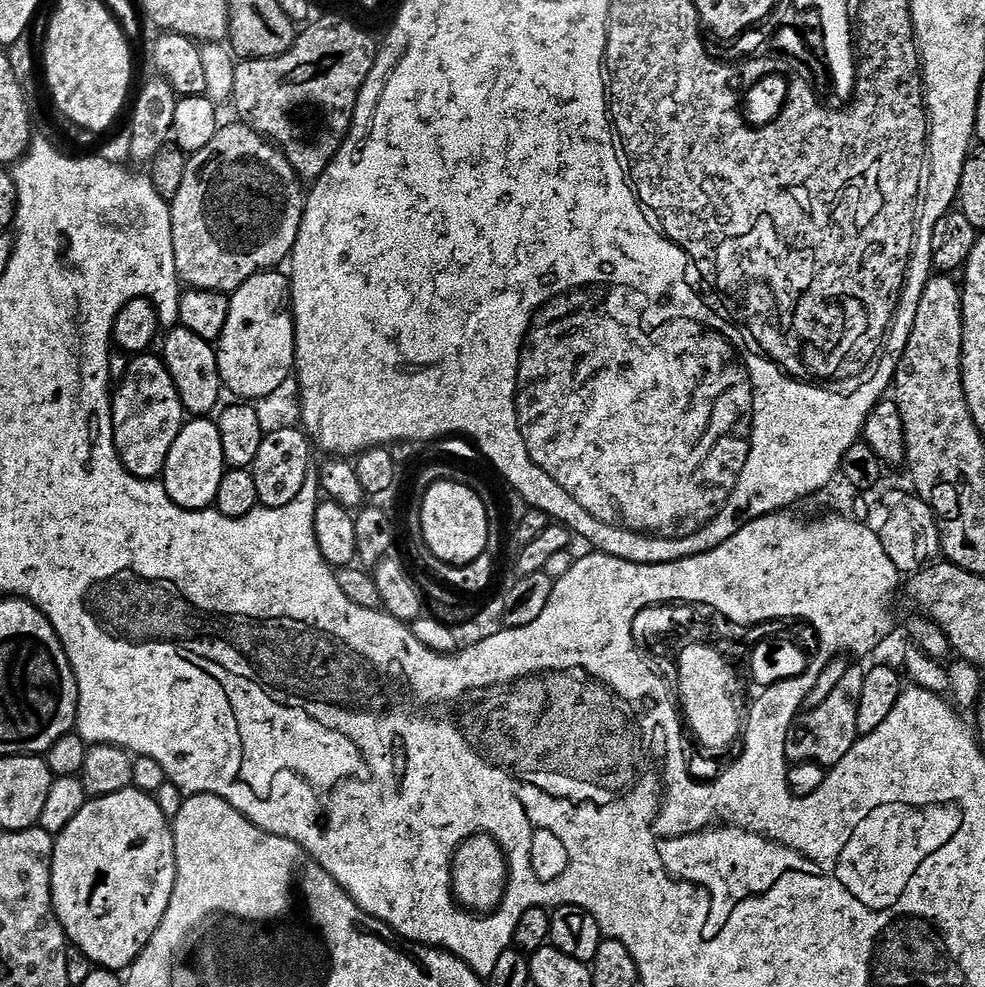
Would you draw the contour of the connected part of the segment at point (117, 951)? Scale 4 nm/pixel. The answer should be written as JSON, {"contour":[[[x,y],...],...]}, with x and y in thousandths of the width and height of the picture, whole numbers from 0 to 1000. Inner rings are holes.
{"contour":[[[87,825],[83,829],[85,831],[70,830],[53,856],[53,917],[66,948],[76,959],[77,956],[81,959],[87,972],[106,983],[129,983],[142,970],[152,950],[158,949],[177,902],[166,902],[166,914],[158,914],[158,906],[156,914],[144,914],[144,910],[150,908],[144,902],[120,894],[108,896],[99,890],[99,881],[91,886],[87,873],[81,877],[81,871],[75,871],[81,867],[77,847],[81,847],[81,835],[87,835]]]}

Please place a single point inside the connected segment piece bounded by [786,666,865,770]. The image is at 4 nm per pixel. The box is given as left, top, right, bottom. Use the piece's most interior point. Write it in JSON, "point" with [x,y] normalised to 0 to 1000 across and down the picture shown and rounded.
{"point":[843,741]}

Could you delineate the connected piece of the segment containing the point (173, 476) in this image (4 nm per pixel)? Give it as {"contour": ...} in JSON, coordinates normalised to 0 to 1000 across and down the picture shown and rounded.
{"contour":[[[195,424],[188,429],[169,464],[164,479],[166,497],[171,499],[172,508],[182,515],[190,515],[193,519],[211,517],[219,510],[221,492],[225,492],[228,477],[220,427],[215,424]]]}

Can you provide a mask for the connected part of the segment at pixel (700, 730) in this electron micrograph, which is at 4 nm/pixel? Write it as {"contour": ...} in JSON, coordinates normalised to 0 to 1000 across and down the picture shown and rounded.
{"contour":[[[722,651],[698,652],[688,665],[686,688],[688,690],[689,716],[692,718],[693,733],[697,741],[719,762],[735,762],[753,746],[753,723],[751,727],[751,689],[743,678],[743,673]]]}

